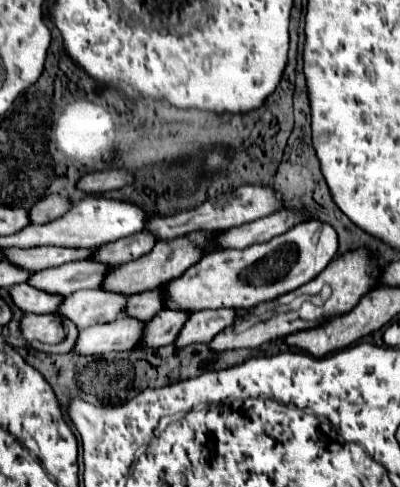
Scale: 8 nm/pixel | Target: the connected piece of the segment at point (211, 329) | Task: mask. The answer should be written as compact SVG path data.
M215 309L215 311L195 311L185 329L181 329L175 345L191 345L191 343L209 343L223 329L233 325L237 319L237 309Z

